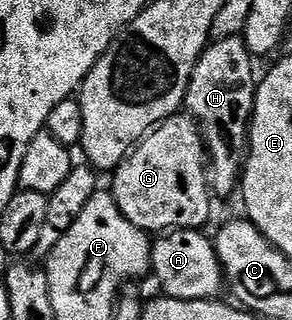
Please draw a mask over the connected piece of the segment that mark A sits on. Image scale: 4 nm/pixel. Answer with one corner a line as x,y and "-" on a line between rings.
198,229
189,231
171,230
161,237
155,238
150,252
153,278
158,278
158,283
163,287
165,294
172,299
218,299
224,291
224,276
222,266
218,260
218,248
210,239

